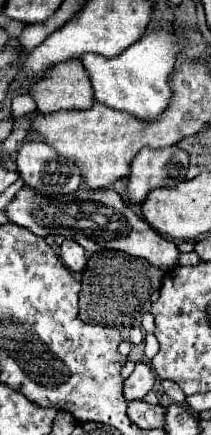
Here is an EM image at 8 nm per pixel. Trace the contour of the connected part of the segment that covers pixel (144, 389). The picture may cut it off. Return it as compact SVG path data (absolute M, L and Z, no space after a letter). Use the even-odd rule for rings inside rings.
M137 362L133 374L125 380L125 398L127 400L141 400L155 384L155 374L145 362Z

